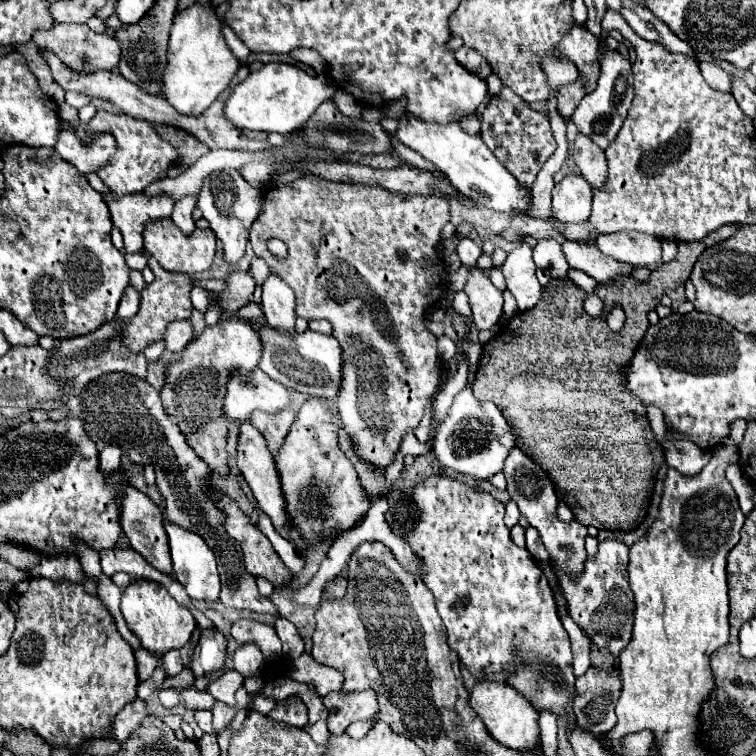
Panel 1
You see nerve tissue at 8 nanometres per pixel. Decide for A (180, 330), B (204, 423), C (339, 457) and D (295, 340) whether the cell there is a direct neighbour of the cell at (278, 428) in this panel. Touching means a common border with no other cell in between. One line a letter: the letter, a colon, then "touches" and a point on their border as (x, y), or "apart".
A: apart
B: apart
C: touches (287, 432)
D: apart

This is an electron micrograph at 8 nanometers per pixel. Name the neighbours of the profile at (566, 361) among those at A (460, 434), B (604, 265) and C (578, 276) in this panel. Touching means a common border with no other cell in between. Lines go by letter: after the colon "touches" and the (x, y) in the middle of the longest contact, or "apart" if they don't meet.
A: touches (499, 411)
B: touches (615, 280)
C: touches (577, 285)

